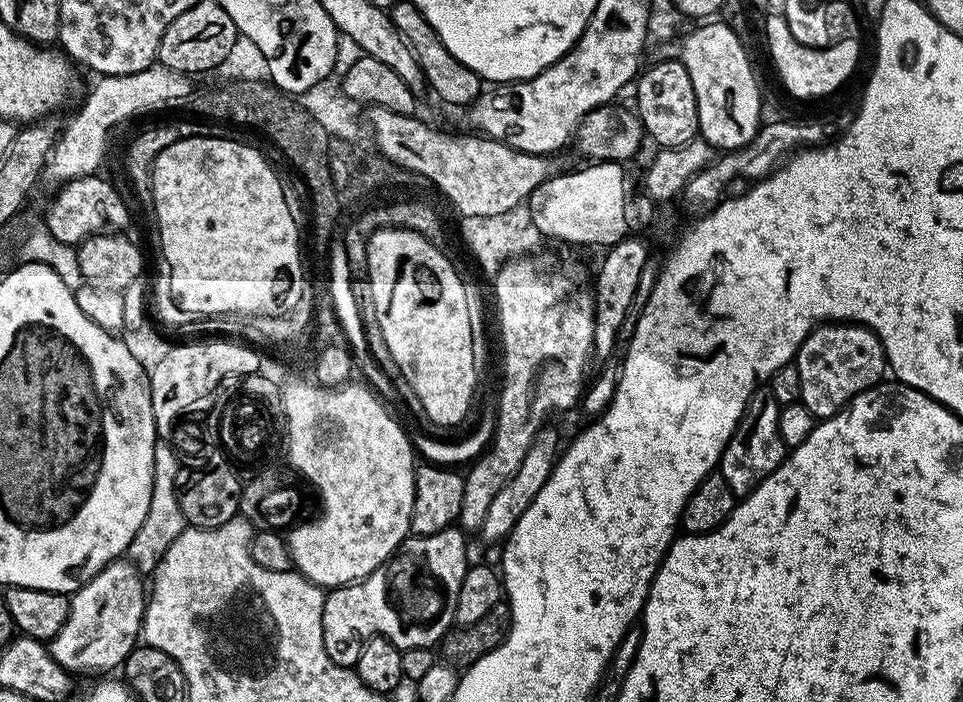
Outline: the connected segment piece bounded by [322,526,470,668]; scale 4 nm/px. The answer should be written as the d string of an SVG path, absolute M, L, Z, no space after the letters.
M456 526L438 530L438 534L429 536L409 535L395 553L389 556L380 567L374 569L365 580L357 580L354 584L344 585L343 588L331 589L323 597L322 642L326 654L330 654L330 658L334 658L338 666L352 668L358 662L358 654L362 646L372 636L384 636L401 650L432 648L439 645L456 624L458 590L470 566L467 539L469 540L469 537Z

